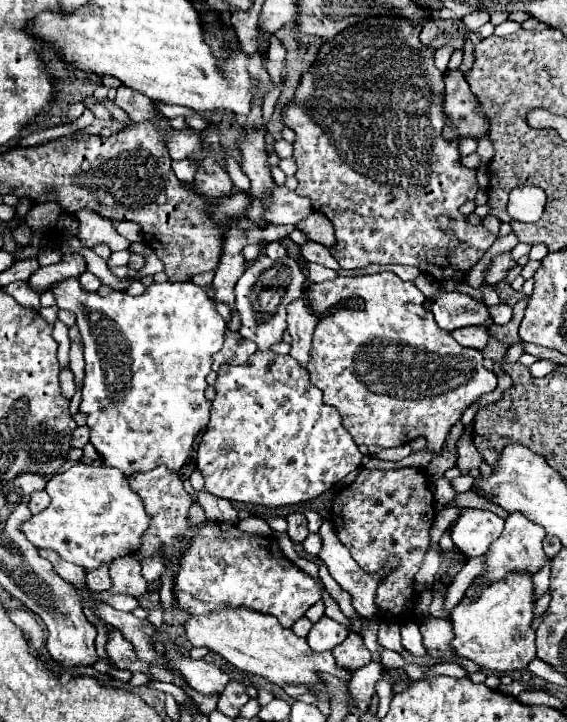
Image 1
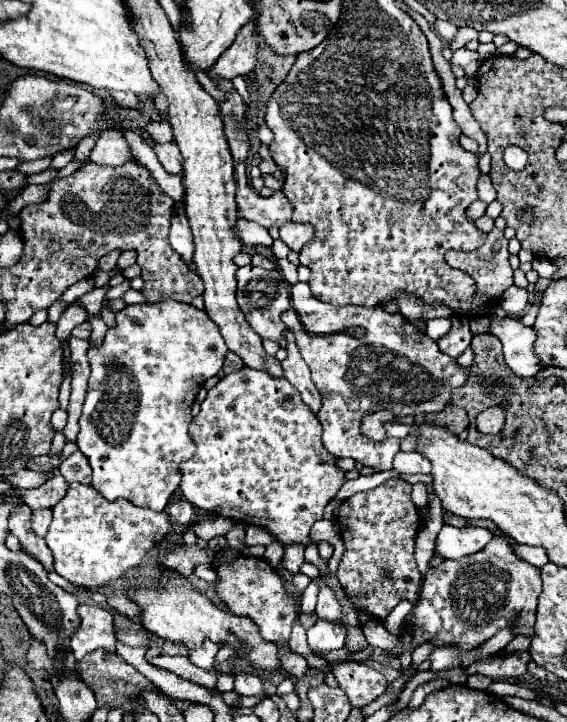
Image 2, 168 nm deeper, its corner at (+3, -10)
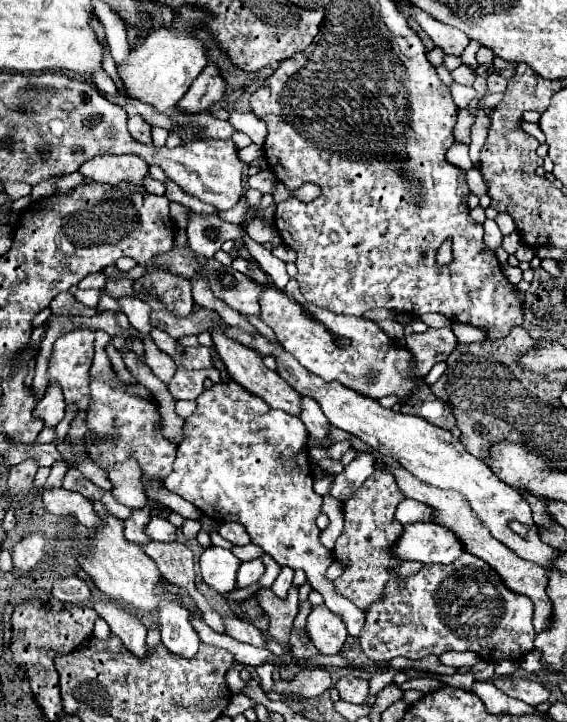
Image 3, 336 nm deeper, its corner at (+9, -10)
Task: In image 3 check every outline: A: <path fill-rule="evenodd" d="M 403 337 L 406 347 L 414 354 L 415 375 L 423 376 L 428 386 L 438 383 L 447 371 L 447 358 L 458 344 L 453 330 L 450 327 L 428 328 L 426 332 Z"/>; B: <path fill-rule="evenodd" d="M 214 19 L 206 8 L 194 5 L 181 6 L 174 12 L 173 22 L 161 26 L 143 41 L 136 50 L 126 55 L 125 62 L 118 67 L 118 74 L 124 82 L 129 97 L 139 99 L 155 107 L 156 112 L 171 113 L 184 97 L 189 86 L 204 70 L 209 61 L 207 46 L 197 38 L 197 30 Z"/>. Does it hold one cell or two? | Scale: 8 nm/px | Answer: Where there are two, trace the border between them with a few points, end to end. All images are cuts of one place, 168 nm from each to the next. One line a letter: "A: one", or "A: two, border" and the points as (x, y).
A: two, border (445, 361), (435, 364), (423, 376)
B: one

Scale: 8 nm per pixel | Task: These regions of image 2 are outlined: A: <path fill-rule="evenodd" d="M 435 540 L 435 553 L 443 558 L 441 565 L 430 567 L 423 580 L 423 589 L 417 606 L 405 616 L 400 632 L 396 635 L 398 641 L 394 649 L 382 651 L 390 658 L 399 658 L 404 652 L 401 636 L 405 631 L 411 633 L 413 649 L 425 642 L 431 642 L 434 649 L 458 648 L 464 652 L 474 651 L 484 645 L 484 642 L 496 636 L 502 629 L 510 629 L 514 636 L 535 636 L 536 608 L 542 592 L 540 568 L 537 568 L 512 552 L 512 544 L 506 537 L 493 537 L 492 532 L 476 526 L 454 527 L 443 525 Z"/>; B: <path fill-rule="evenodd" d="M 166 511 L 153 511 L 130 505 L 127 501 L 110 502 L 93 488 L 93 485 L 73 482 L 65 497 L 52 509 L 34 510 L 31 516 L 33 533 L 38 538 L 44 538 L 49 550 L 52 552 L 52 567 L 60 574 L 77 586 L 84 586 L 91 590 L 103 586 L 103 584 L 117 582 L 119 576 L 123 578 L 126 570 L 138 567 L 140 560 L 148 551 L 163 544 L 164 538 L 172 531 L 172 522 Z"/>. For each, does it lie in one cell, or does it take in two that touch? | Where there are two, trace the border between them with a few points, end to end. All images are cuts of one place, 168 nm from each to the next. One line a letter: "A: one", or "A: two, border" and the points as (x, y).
A: two, border (494, 537), (481, 549), (473, 553), (463, 557), (444, 559)
B: two, border (52, 510), (51, 521), (45, 537)

